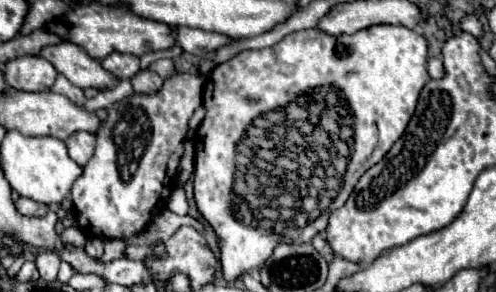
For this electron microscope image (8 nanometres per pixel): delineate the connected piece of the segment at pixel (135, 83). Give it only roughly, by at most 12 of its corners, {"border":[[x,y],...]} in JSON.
{"border":[[142,69],[130,79],[138,93],[154,93],[162,77]]}

